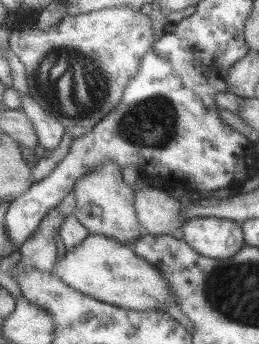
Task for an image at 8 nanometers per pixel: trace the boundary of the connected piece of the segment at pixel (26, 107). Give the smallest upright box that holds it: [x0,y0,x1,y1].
[22,95,65,152]

